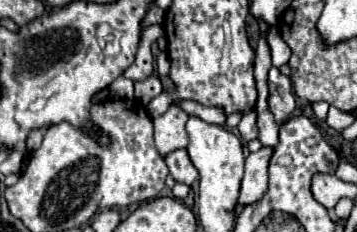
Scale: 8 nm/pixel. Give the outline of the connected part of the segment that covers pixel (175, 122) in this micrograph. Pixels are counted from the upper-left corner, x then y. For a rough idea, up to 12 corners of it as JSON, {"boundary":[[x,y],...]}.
{"boundary":[[177,105],[153,119],[163,157],[187,147],[189,115]]}

